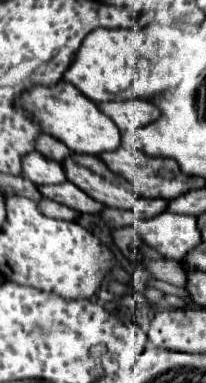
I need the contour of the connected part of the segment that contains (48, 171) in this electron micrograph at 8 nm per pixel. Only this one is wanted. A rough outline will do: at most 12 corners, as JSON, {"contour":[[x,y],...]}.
{"contour":[[40,152],[24,158],[22,172],[36,186],[66,182],[60,162]]}

